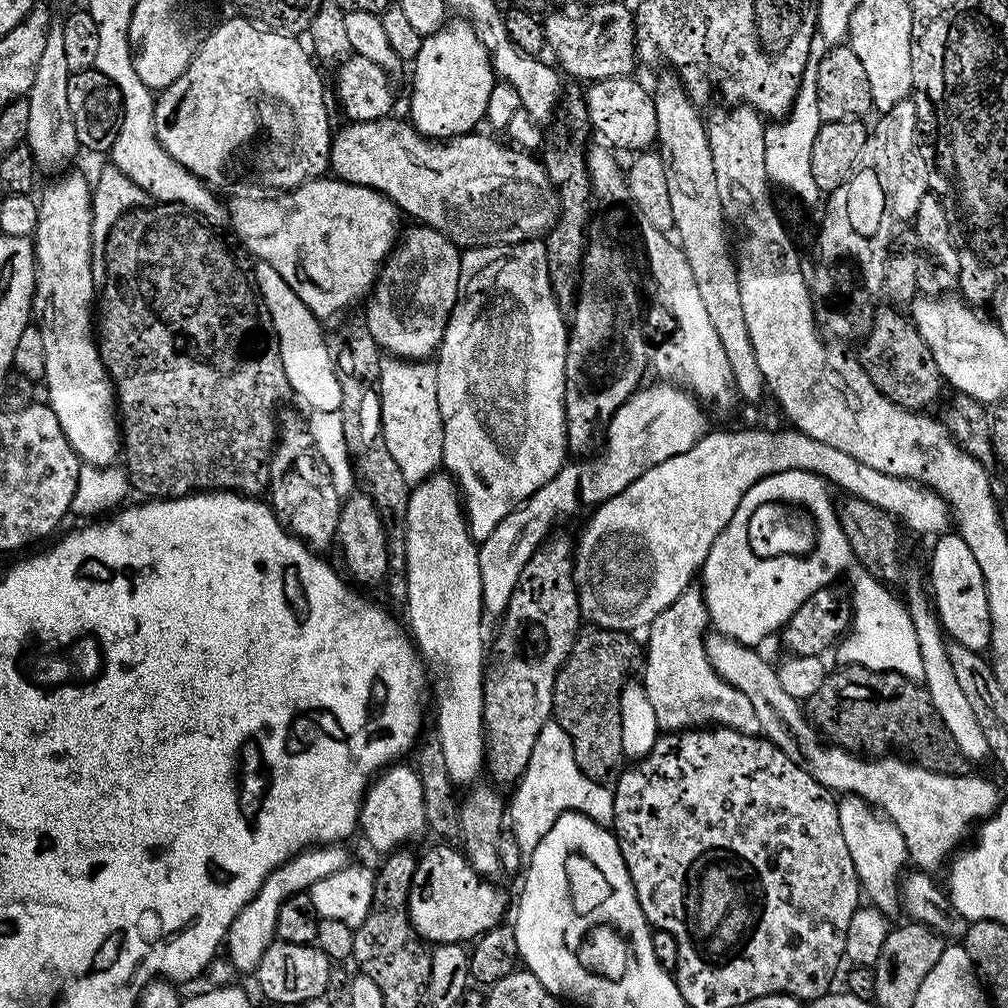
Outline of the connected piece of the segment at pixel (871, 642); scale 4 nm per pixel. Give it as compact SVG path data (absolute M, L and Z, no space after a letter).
M857 571L852 580L852 621L850 631L839 641L835 649L841 665L861 664L864 668L876 672L896 672L921 681L925 674L922 667L921 651L918 650L917 635L914 624L910 622L905 603L889 591L885 583L868 572Z

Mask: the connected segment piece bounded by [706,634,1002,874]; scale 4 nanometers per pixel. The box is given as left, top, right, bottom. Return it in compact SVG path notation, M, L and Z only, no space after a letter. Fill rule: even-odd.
M723 634L713 637L706 644L708 661L721 678L729 680L742 690L742 694L746 694L746 698L750 698L764 739L777 744L824 788L836 794L861 796L869 804L879 806L883 815L902 830L911 863L917 869L935 873L935 868L961 847L960 839L967 834L968 827L987 820L1000 807L1002 797L999 790L975 774L954 776L950 772L931 772L900 754L865 759L855 751L825 742L816 725L808 719L801 701L790 698L790 694L782 690L776 668L768 665L755 647L740 644Z

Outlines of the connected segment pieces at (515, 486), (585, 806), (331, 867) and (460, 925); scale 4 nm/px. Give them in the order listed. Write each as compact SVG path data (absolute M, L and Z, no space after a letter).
M543 239L524 240L520 244L495 244L485 248L469 248L460 257L460 281L454 310L448 315L448 325L440 340L434 363L437 370L438 407L442 420L442 460L448 476L458 485L469 534L476 542L484 541L508 514L535 494L544 484L556 478L566 464L564 434L564 367L568 349L568 329L565 315L556 302L547 276L546 250Z
M544 724L538 742L534 742L528 768L515 785L512 802L510 798L510 830L518 838L518 850L525 858L531 856L534 846L544 840L546 830L554 826L563 812L581 812L595 824L611 825L614 818L613 789L606 785L582 774L578 754L572 749L572 740L560 724Z
M312 846L297 856L291 856L286 863L274 869L230 926L226 937L226 959L233 969L237 973L255 973L258 962L262 962L262 954L276 940L278 906L282 906L282 902L286 902L286 898L296 892L307 892L314 886L314 882L349 867L349 864L348 852L344 846Z
M436 842L433 848L426 849L422 854L419 853L416 869L410 882L408 917L412 923L412 929L421 940L432 946L475 941L476 937L495 928L505 919L504 896L492 884L495 883L482 878L472 869L459 847Z

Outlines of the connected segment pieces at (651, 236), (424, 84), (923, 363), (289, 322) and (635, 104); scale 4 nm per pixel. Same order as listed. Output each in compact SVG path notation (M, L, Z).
M645 227L643 231L644 252L648 255L648 268L656 283L656 296L664 303L665 310L676 323L676 329L672 332L672 345L657 360L655 357L655 367L657 364L664 368L665 381L685 386L701 401L706 400L716 408L724 408L731 402L732 396L734 398L730 361L719 341L718 333L711 325L709 315L706 314L686 254L675 239L667 240L669 237L658 229Z
M463 18L452 19L441 24L439 30L431 36L421 39L420 49L414 61L416 73L412 76L412 101L408 104L409 114L407 115L410 117L412 127L420 135L429 138L469 135L475 129L472 127L479 120L483 121L487 117L490 90L498 83L498 77L492 70L492 62L486 46L478 38L476 29Z
M887 307L877 310L860 350L857 349L857 358L874 386L890 402L906 409L928 410L939 398L940 391L945 390L945 380L940 376L938 365L912 320L903 311Z
M260 262L255 265L254 283L262 297L267 319L276 334L276 341L282 354L282 366L286 370L288 387L309 404L311 411L334 411L339 413L342 402L342 386L338 386L336 367L332 365L332 355L328 352L326 332L321 321L316 319L312 311L304 305L286 286L282 274L274 270L274 266Z
M615 76L610 79L593 81L584 92L587 121L611 147L641 152L657 141L657 120L654 97L635 77Z

